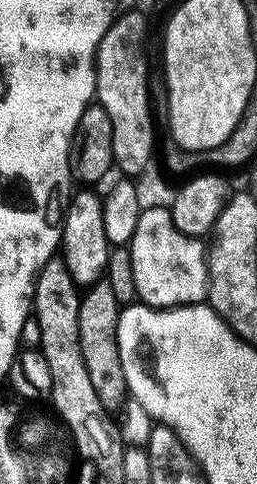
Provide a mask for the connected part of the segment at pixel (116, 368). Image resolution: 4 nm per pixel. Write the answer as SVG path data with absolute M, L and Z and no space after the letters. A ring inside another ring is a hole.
M108 280L96 282L80 300L78 336L82 344L82 360L86 360L86 373L90 376L90 384L94 384L94 392L98 392L98 400L109 412L115 412L130 398L126 372L122 372L122 356L116 343L121 309L122 302L116 299L116 290Z

